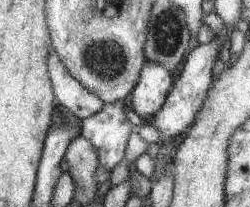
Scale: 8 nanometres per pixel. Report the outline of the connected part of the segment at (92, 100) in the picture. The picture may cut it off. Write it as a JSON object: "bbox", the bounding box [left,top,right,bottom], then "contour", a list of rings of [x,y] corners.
{"bbox":[47,46,103,119],"contour":[[[51,46],[47,56],[47,71],[56,104],[64,106],[66,112],[76,119],[92,116],[103,107],[103,102],[95,94],[72,78]]]}

